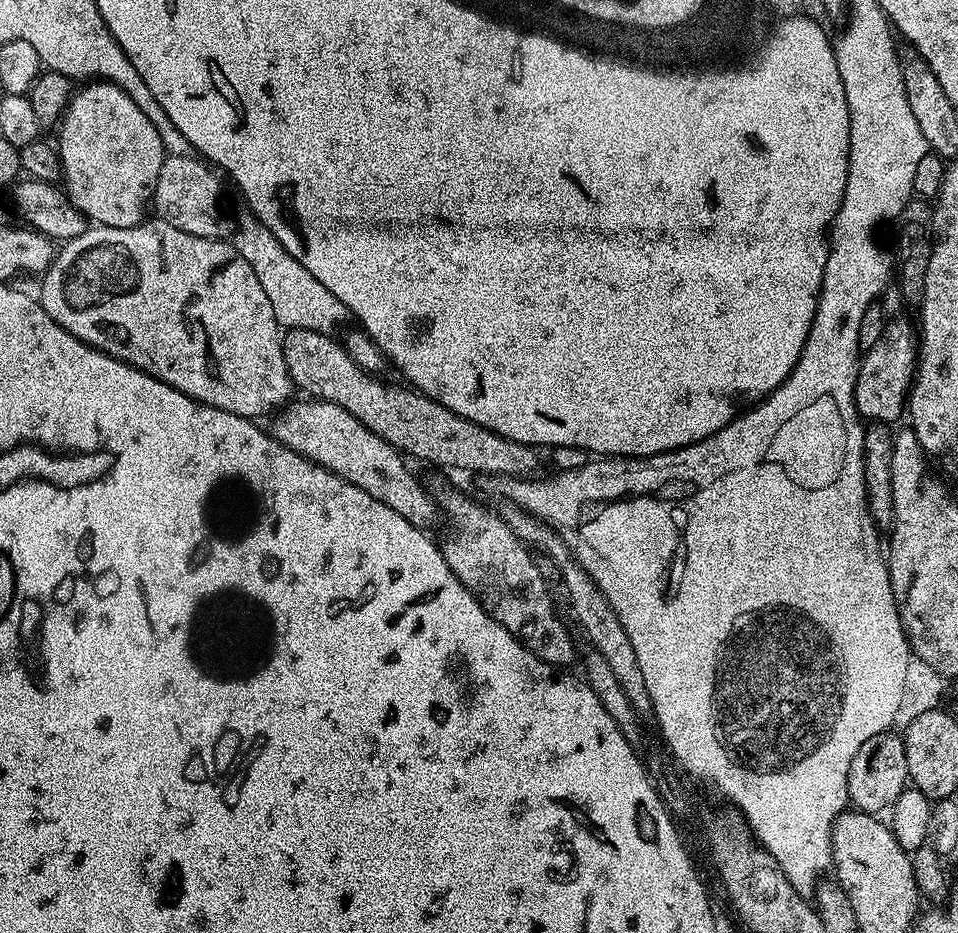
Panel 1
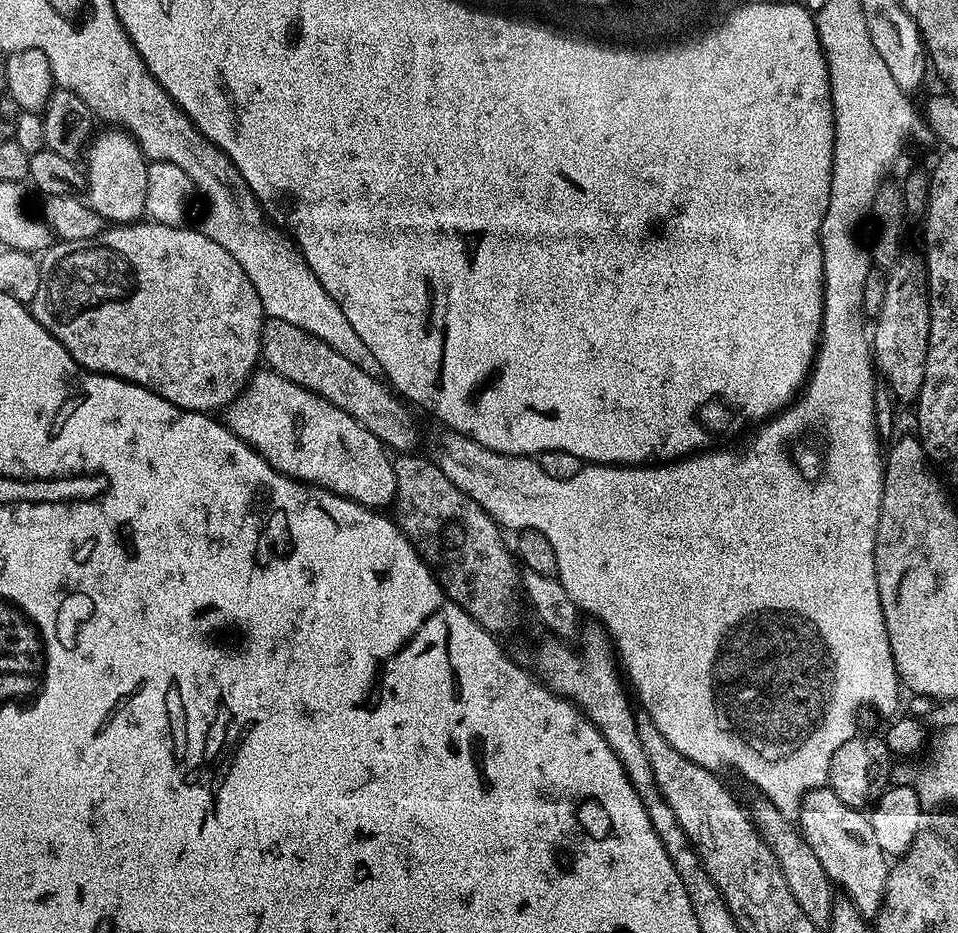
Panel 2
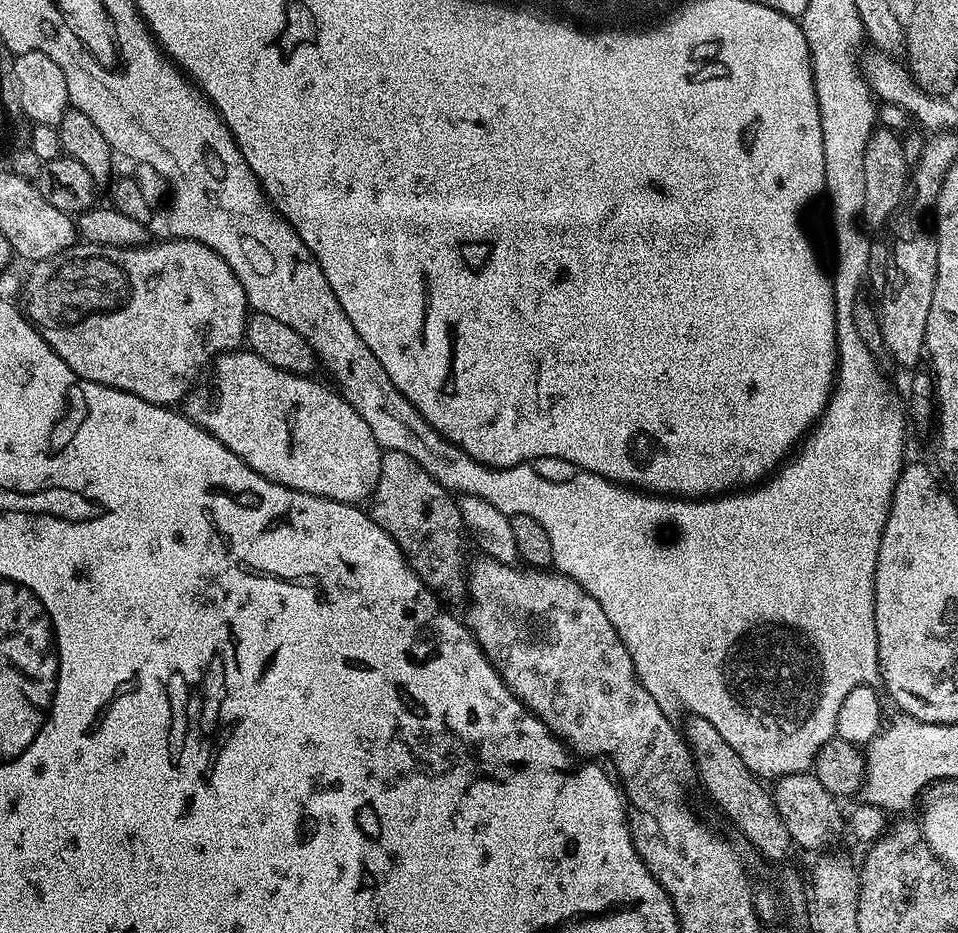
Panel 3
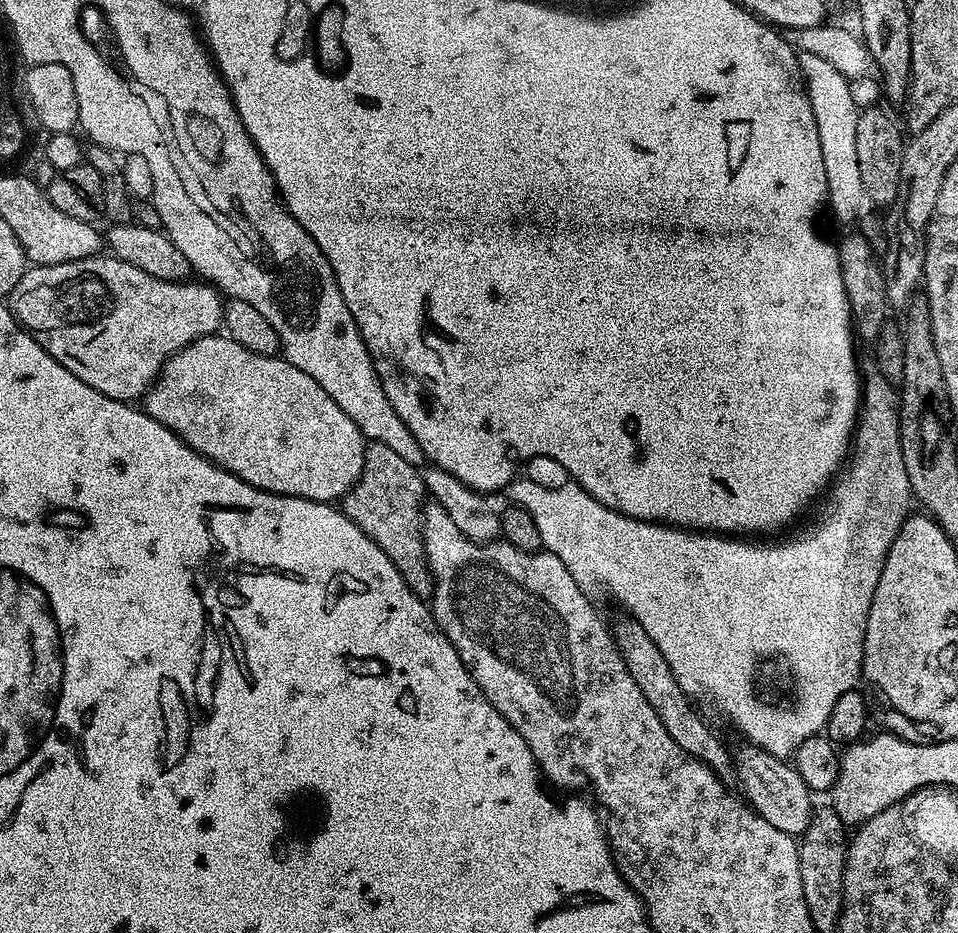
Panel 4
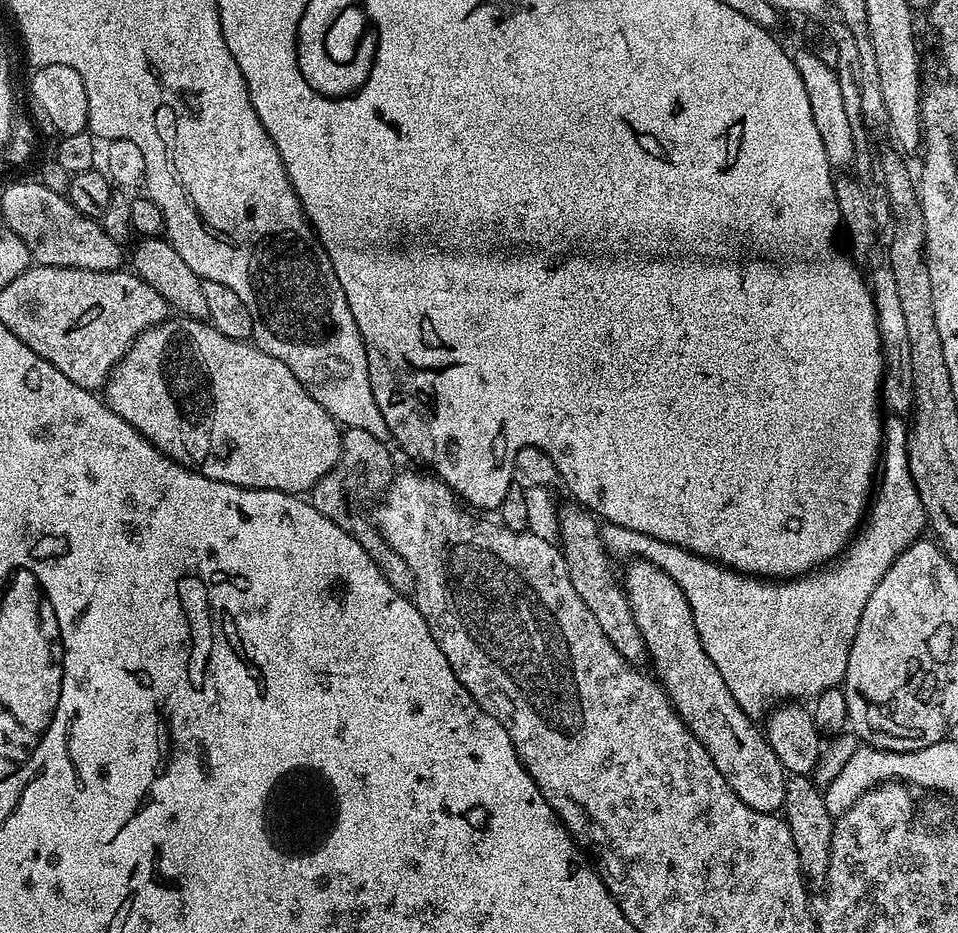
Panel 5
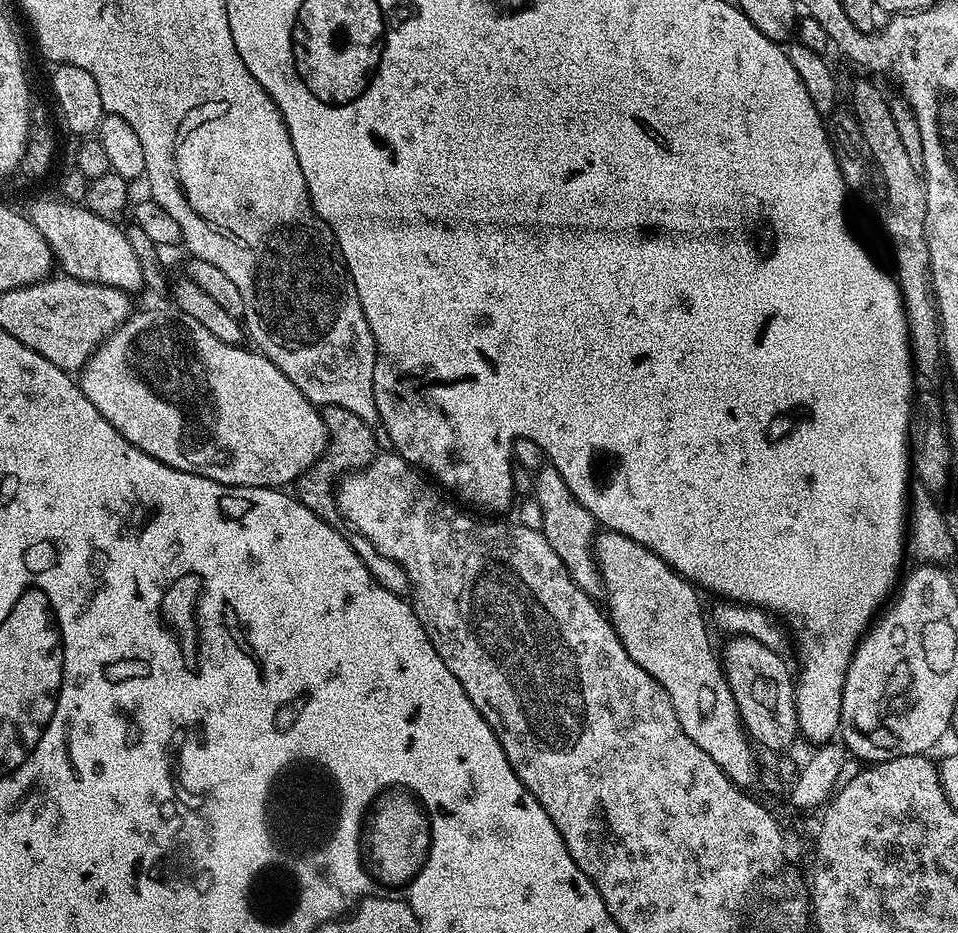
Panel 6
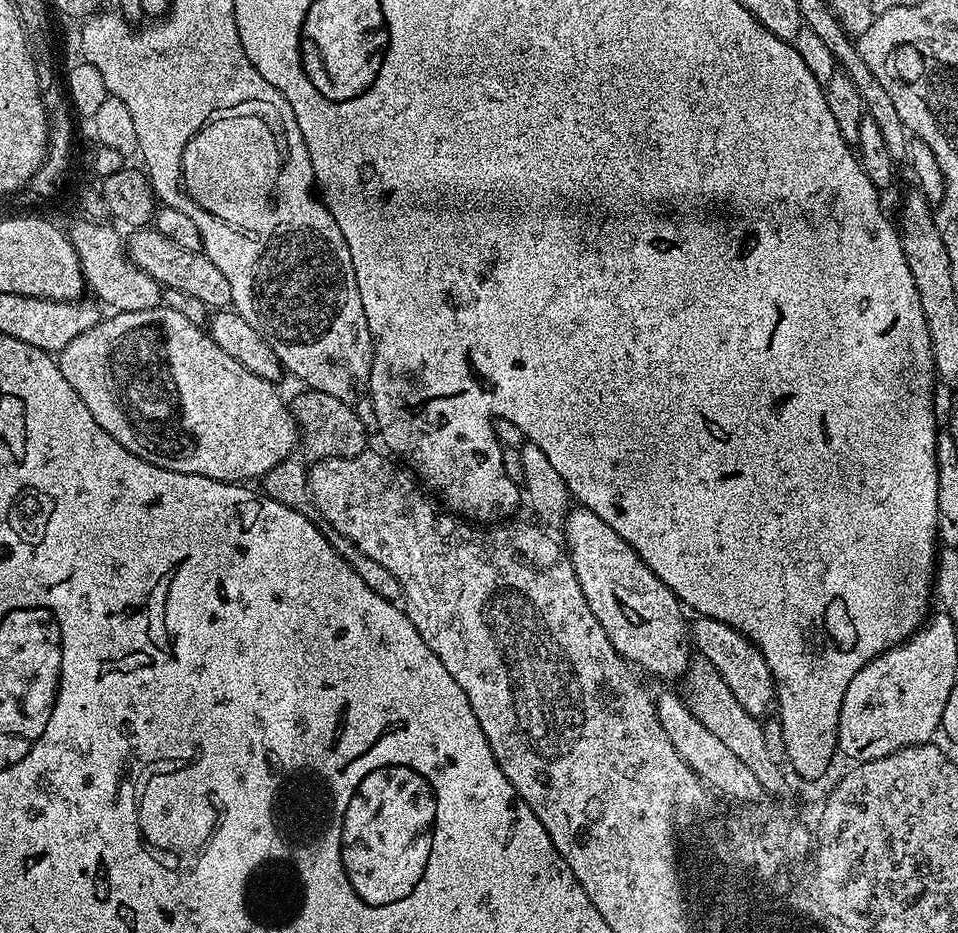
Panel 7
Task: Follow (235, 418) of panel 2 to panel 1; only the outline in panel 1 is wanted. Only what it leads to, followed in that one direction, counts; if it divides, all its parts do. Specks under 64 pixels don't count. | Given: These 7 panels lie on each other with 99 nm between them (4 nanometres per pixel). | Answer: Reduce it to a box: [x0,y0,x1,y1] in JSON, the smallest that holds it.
[270,398,442,530]

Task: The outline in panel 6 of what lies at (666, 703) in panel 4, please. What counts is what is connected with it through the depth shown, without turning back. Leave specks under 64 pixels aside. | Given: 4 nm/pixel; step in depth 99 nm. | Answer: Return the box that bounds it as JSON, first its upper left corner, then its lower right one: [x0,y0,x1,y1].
[532,464,603,599]

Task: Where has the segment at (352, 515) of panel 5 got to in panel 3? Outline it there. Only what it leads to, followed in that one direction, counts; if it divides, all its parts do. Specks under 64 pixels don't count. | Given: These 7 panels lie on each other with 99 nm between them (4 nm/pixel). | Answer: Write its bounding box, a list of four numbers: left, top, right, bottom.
[370,451,470,601]

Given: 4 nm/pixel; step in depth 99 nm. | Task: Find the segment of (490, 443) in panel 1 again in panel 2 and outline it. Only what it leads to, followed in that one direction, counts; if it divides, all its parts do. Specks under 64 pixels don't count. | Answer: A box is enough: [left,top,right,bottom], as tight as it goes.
[261,319,420,454]

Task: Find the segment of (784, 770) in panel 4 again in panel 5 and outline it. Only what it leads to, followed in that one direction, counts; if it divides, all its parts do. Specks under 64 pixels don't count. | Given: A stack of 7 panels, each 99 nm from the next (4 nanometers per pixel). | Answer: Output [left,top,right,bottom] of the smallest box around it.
[622,559,786,813]

